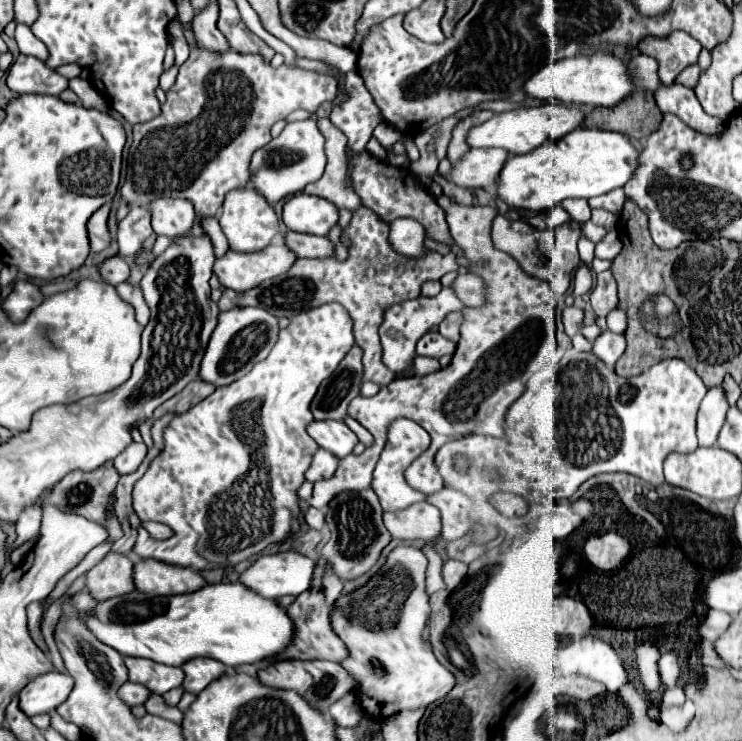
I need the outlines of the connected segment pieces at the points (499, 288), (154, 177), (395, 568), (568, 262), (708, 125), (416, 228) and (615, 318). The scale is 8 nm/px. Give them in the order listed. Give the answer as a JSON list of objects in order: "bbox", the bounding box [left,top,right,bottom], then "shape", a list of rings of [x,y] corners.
[{"bbox":[308,196,558,508],"shape":[[[440,196],[438,204],[446,212],[452,240],[470,260],[468,272],[484,278],[488,298],[484,306],[460,310],[464,316],[464,322],[460,326],[460,342],[452,356],[452,362],[446,368],[440,368],[438,372],[432,372],[428,376],[394,378],[388,386],[382,386],[376,396],[356,396],[350,402],[348,414],[368,428],[368,432],[374,436],[374,444],[360,456],[344,456],[332,478],[314,482],[314,490],[308,500],[308,504],[314,508],[328,506],[332,496],[340,494],[342,490],[368,488],[364,486],[364,474],[374,470],[386,442],[386,430],[390,422],[400,416],[418,422],[432,436],[430,448],[408,466],[408,484],[424,494],[442,490],[444,482],[434,466],[436,450],[444,442],[466,434],[502,436],[502,418],[506,410],[516,398],[520,398],[530,376],[546,364],[552,350],[556,348],[558,300],[546,280],[528,276],[510,254],[500,252],[492,246],[490,228],[498,212],[492,206],[460,206],[450,202],[450,198],[446,196]]]},{"bbox":[120,48,338,236],"shape":[[[202,48],[190,50],[188,60],[180,66],[174,86],[168,90],[168,100],[162,104],[162,114],[150,122],[134,126],[134,142],[128,150],[126,178],[120,186],[122,202],[128,206],[146,206],[156,198],[186,198],[196,208],[196,224],[190,236],[202,234],[200,218],[218,214],[224,196],[234,188],[244,188],[250,182],[248,162],[256,150],[266,146],[270,138],[270,128],[274,122],[284,120],[290,112],[302,108],[316,112],[320,104],[332,102],[338,92],[338,82],[320,72],[308,72],[302,68],[272,68],[260,56],[236,54],[228,50],[226,54],[214,54]]]},{"bbox":[332,548,454,720],"shape":[[[394,548],[388,554],[386,564],[364,584],[364,588],[342,594],[332,606],[332,630],[348,646],[348,658],[344,658],[340,666],[344,666],[348,674],[356,678],[360,706],[370,718],[386,720],[388,716],[394,716],[402,710],[426,708],[428,704],[444,698],[454,686],[454,676],[436,660],[428,640],[428,616],[432,610],[428,602],[430,596],[426,594],[426,568],[428,558],[422,550]]]},{"bbox":[552,220,608,296],"shape":[[[574,220],[558,226],[554,230],[556,234],[556,246],[552,250],[552,262],[554,262],[554,290],[558,296],[562,296],[572,280],[574,270],[580,266],[576,242],[580,237],[585,236],[591,241],[599,242],[608,230],[604,227],[595,225],[591,220],[584,224],[578,224]]]},{"bbox":[654,82,726,134],"shape":[[[674,82],[670,86],[660,84],[658,90],[654,90],[654,98],[656,98],[656,104],[658,104],[658,108],[662,112],[674,112],[688,126],[692,126],[698,132],[720,134],[722,128],[724,128],[724,124],[726,124],[722,118],[708,116],[702,110],[702,106],[700,106],[694,90],[686,88],[686,86],[680,86],[678,82]]]},{"bbox":[390,218,426,254],"shape":[[[398,218],[392,220],[392,230],[390,230],[390,244],[394,250],[402,254],[422,254],[426,250],[424,246],[424,226],[410,218]]]},{"bbox":[606,310,628,334],"shape":[[[612,310],[606,316],[606,320],[608,320],[608,330],[612,330],[616,334],[622,334],[626,330],[628,322],[626,322],[626,312],[624,310]]]}]

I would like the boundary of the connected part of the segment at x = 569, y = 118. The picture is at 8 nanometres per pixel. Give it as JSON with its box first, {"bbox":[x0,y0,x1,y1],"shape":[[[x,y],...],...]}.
{"bbox":[466,104,588,154],"shape":[[[546,104],[536,108],[516,108],[502,114],[494,114],[488,122],[478,124],[468,130],[466,144],[470,148],[504,148],[508,154],[526,154],[540,144],[544,144],[548,138],[562,138],[568,132],[576,130],[582,120],[586,118],[588,108],[582,104]]]}

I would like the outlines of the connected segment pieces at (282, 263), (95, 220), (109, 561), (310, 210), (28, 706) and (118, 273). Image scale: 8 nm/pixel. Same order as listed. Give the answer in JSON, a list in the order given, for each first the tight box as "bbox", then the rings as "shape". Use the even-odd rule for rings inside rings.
[{"bbox":[214,242,296,292],"shape":[[[280,242],[268,244],[264,250],[254,254],[236,254],[234,250],[228,250],[214,262],[214,274],[224,288],[244,292],[256,288],[268,278],[284,274],[294,260],[296,256]]]},{"bbox":[88,204,110,252],"shape":[[[104,204],[88,220],[88,240],[90,240],[92,252],[100,252],[100,250],[110,246],[110,232],[108,232],[108,226],[106,226],[108,212],[110,212],[110,204]]]},{"bbox":[86,552,134,600],"shape":[[[108,552],[106,558],[92,568],[86,578],[86,588],[94,600],[108,600],[134,590],[134,564],[128,556]]]},{"bbox":[282,192,338,236],"shape":[[[300,192],[294,194],[284,204],[282,222],[292,232],[328,236],[330,228],[338,224],[338,210],[332,202],[320,196],[310,196],[306,192]]]},{"bbox":[20,672,72,716],"shape":[[[46,672],[30,680],[20,690],[20,708],[28,716],[46,714],[50,710],[56,710],[72,692],[72,676],[62,672]]]},{"bbox":[100,256,130,286],"shape":[[[112,256],[112,258],[108,258],[108,260],[102,262],[100,274],[104,276],[104,280],[108,284],[118,286],[120,282],[126,282],[130,278],[130,266],[120,256]]]}]

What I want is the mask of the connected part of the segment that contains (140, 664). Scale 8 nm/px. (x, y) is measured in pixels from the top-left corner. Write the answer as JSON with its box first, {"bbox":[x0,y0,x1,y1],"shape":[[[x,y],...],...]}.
{"bbox":[124,656,184,694],"shape":[[[126,656],[124,664],[128,666],[130,682],[144,684],[144,686],[148,686],[148,690],[152,690],[156,694],[164,694],[164,692],[180,686],[184,680],[182,668],[156,664],[146,658],[128,658]]]}

